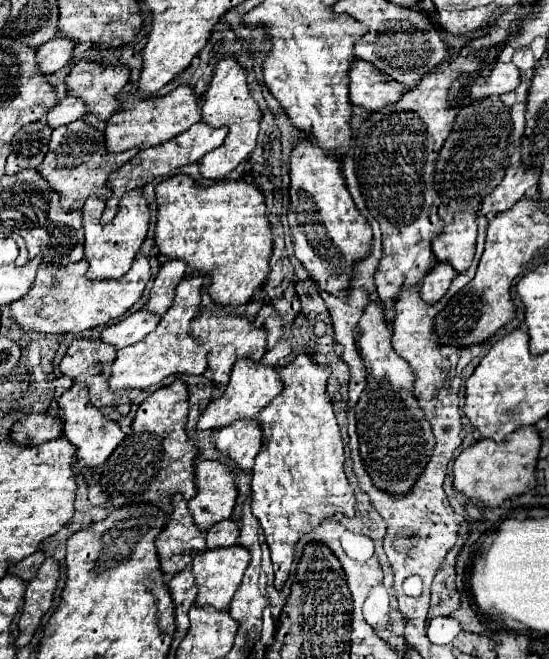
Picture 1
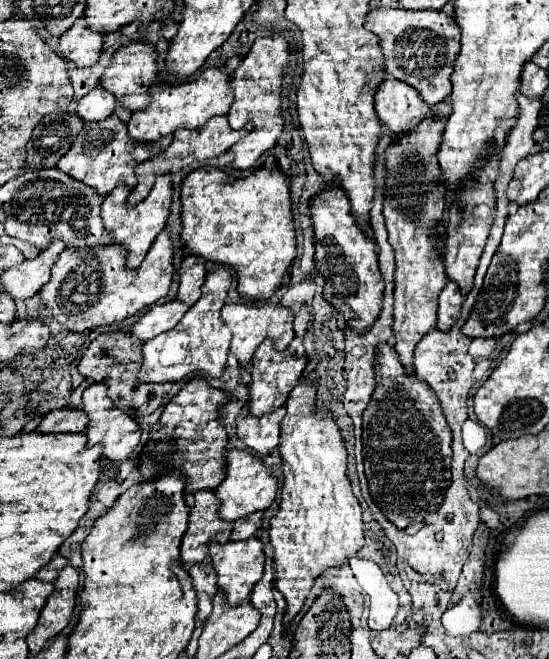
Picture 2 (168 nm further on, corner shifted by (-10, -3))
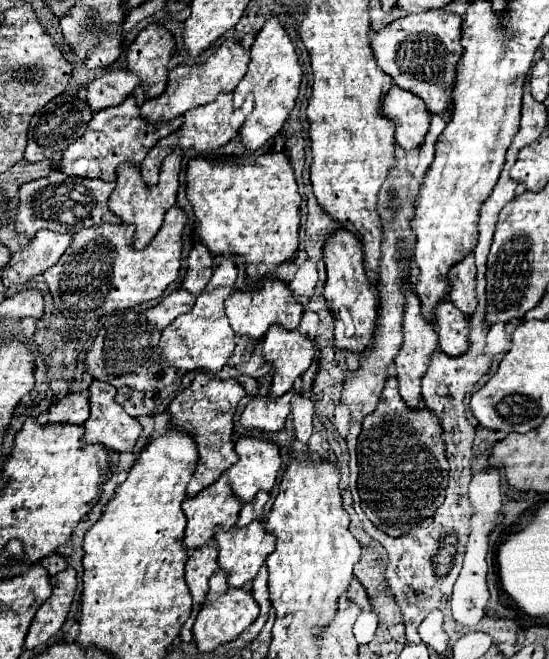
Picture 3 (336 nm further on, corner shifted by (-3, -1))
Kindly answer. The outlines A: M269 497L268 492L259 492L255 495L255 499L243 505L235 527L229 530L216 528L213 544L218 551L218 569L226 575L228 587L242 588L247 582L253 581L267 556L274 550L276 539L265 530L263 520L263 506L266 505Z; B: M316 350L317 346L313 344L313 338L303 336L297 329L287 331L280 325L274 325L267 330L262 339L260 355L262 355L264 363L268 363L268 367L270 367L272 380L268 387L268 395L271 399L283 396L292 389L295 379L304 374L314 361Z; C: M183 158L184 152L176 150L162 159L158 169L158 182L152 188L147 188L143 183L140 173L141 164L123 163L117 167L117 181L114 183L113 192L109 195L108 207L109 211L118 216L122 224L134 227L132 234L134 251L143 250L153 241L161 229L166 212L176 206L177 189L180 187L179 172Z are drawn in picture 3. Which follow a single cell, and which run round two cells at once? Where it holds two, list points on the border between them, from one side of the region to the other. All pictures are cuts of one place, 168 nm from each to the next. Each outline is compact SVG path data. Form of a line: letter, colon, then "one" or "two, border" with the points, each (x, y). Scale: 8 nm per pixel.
A: two, border (262, 520), (254, 519), (243, 527), (235, 527)
B: one
C: one

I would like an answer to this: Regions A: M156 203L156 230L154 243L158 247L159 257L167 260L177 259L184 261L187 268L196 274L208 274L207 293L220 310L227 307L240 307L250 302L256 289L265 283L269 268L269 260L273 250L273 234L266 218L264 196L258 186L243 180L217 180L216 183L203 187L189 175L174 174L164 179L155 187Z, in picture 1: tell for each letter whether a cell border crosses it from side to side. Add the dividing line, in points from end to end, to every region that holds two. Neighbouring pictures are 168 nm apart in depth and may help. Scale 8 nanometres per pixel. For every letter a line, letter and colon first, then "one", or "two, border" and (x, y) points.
A: one

